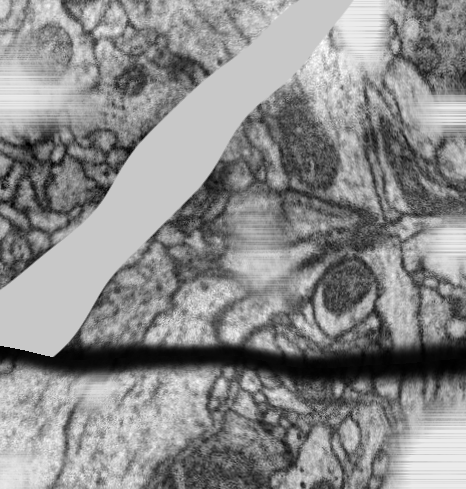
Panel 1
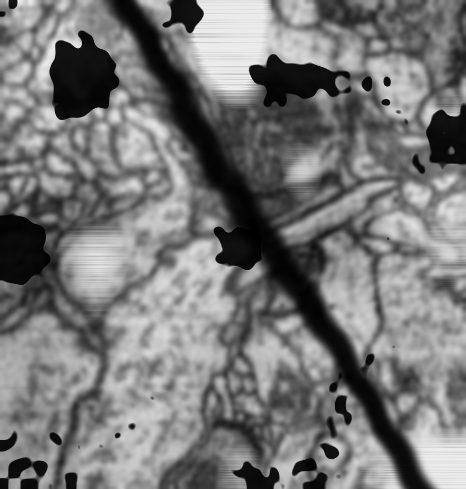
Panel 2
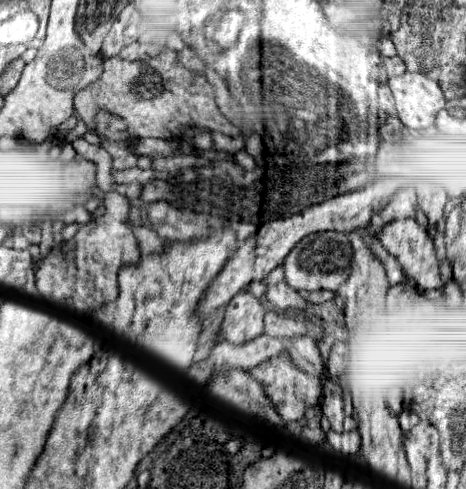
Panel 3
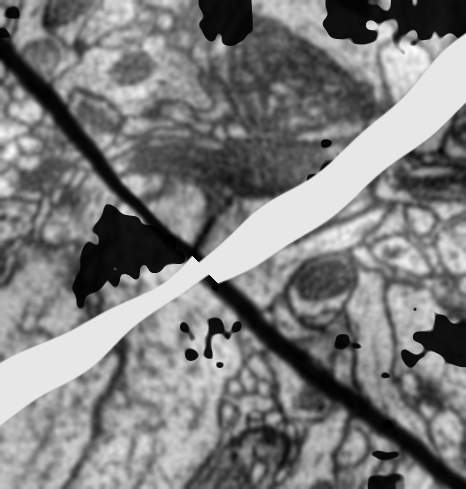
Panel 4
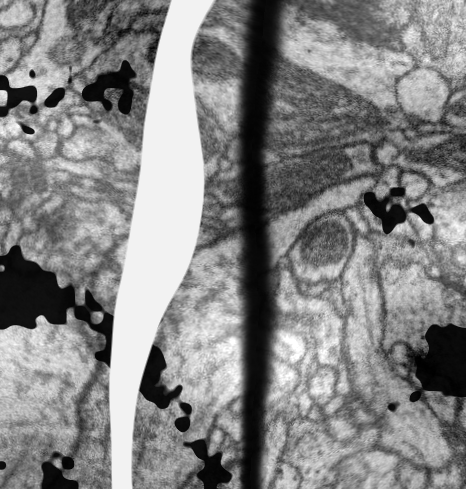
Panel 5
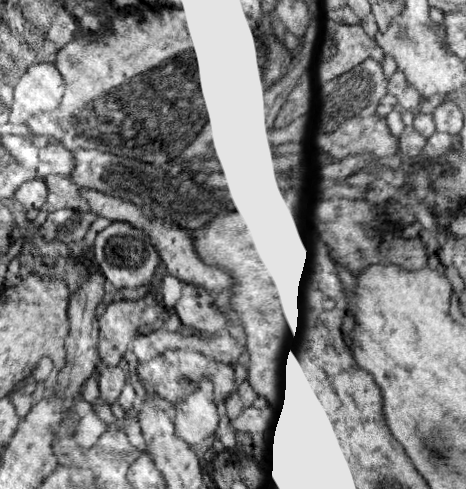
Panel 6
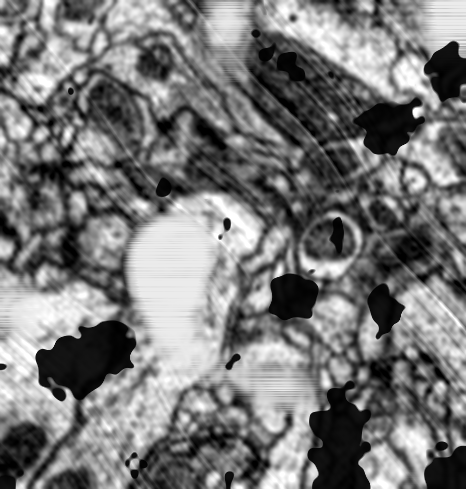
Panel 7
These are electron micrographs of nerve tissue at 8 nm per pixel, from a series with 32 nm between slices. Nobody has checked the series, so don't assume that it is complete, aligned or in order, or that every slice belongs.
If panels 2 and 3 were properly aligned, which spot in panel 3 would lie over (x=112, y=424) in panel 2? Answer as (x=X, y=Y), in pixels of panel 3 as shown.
(x=96, y=402)

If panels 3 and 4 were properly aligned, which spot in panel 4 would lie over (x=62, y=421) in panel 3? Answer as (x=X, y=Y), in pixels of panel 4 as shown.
(x=93, y=453)

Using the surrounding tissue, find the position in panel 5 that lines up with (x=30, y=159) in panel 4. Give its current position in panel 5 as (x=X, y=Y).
(x=0, y=173)

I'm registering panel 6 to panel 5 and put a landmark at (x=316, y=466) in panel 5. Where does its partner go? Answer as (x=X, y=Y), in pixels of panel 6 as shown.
(x=110, y=466)

